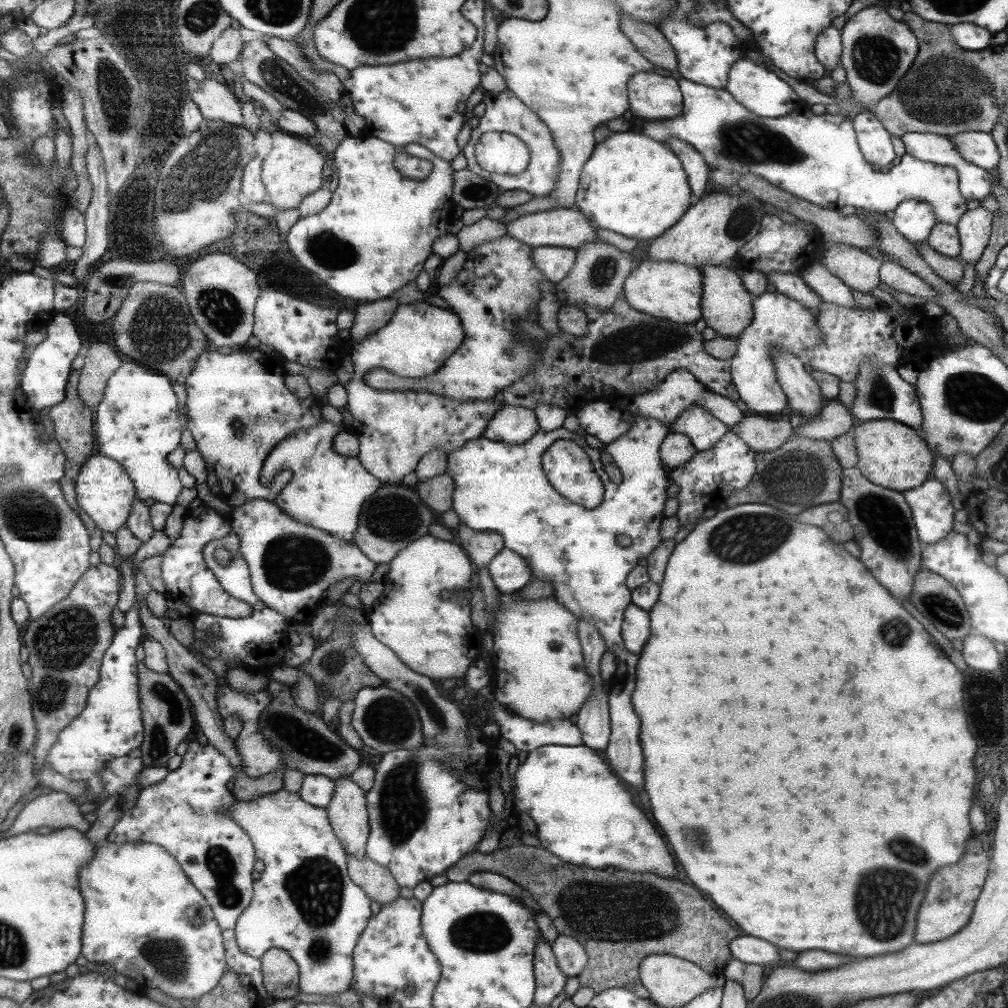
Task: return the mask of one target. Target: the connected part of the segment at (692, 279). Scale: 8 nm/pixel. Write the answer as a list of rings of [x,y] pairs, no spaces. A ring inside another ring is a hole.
[[[646,258],[644,264],[635,266],[632,274],[628,275],[622,295],[627,298],[628,304],[632,308],[639,309],[640,312],[668,319],[675,324],[695,324],[703,318],[703,294],[704,274],[700,272],[700,269],[676,261],[652,261],[650,258]]]

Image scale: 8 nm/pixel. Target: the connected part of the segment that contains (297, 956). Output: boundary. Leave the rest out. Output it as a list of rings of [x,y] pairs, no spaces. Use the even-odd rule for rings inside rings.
[[[296,793],[296,798],[294,798],[294,794],[262,794],[262,796],[258,796],[258,798],[250,800],[250,802],[240,800],[240,803],[232,812],[233,820],[235,820],[241,828],[244,828],[248,837],[255,842],[256,855],[258,855],[258,859],[262,860],[266,866],[262,876],[260,876],[259,883],[255,885],[255,900],[252,900],[250,906],[239,916],[239,922],[236,923],[235,936],[239,944],[239,950],[243,954],[252,956],[252,958],[260,959],[266,952],[271,951],[272,948],[278,948],[288,953],[299,966],[299,989],[301,992],[304,992],[304,994],[322,994],[322,996],[330,996],[330,994],[332,994],[337,997],[338,994],[351,987],[352,978],[355,976],[354,951],[359,943],[360,936],[364,932],[364,928],[367,928],[367,924],[373,916],[370,911],[370,903],[372,900],[371,897],[364,892],[364,889],[359,888],[350,878],[348,855],[342,846],[342,842],[335,836],[327,809],[317,808],[315,805],[308,804],[308,801],[302,802],[302,799],[303,797],[298,795],[298,793]]]

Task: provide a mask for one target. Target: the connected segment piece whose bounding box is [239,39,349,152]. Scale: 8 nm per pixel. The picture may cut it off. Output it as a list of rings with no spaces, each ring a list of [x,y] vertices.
[[[256,39],[246,43],[239,60],[243,66],[243,78],[274,96],[284,109],[298,111],[317,125],[317,130],[321,134],[318,143],[324,150],[334,152],[340,146],[340,142],[349,135],[341,119],[335,117],[330,103],[326,103],[320,98],[318,89],[295,68],[292,68],[287,61],[282,60],[276,54],[272,54],[272,50],[268,48],[265,39],[264,42]]]

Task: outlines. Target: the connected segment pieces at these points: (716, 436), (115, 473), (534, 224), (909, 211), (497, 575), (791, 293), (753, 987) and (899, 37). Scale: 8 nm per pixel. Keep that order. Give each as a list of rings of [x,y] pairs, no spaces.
[[[693,405],[672,422],[672,433],[685,434],[692,441],[697,451],[710,450],[714,448],[724,435],[730,430],[727,424],[712,416],[706,408]]]
[[[96,453],[76,480],[76,491],[79,506],[89,514],[102,531],[117,533],[128,525],[128,517],[136,502],[136,488],[135,481],[130,478],[128,470],[119,461]]]
[[[556,207],[546,211],[524,214],[524,216],[520,215],[505,226],[508,235],[523,241],[524,244],[531,245],[534,249],[540,246],[562,246],[562,248],[572,248],[577,251],[578,246],[582,246],[584,242],[597,240],[598,234],[593,225],[576,207]]]
[[[904,200],[896,208],[893,220],[896,229],[913,245],[927,240],[939,222],[934,208],[920,200]]]
[[[507,547],[492,559],[488,568],[495,586],[504,594],[520,591],[533,578],[532,568],[527,560],[524,560],[524,556],[508,550]]]
[[[768,272],[766,277],[768,277],[768,282],[774,284],[776,291],[782,292],[792,300],[800,300],[799,302],[808,304],[808,310],[812,310],[816,315],[820,312],[822,297],[806,285],[797,272]]]
[[[730,959],[728,966],[724,969],[727,980],[736,980],[742,983],[746,1000],[752,1002],[760,994],[764,985],[764,967],[758,964],[741,964],[736,959]]]
[[[877,5],[866,7],[847,19],[841,29],[841,41],[841,65],[852,89],[852,101],[860,103],[864,110],[871,110],[876,102],[895,91],[919,54],[919,39],[910,26],[890,17],[885,8]]]

